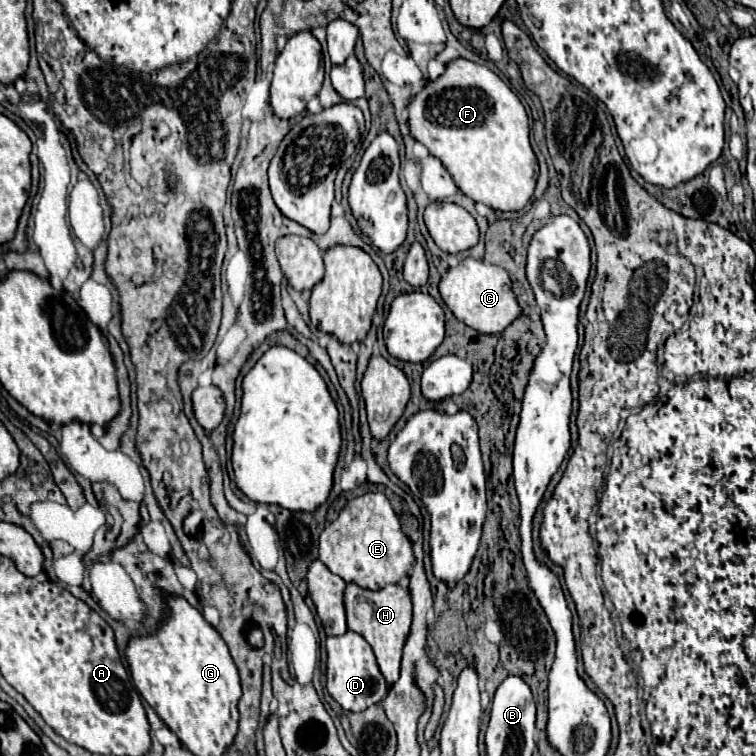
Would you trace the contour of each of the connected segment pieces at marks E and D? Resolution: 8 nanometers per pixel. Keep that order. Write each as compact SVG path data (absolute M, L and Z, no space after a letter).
M364 493L350 499L340 515L320 533L320 561L346 583L356 583L376 591L388 583L398 583L414 565L412 543L400 531L400 521L384 493Z
M346 631L344 635L338 637L328 637L326 639L326 651L328 651L328 661L326 661L326 689L342 705L346 711L364 711L370 705L382 701L388 693L388 685L376 665L376 657L372 653L372 647L364 637L360 637L354 631Z

